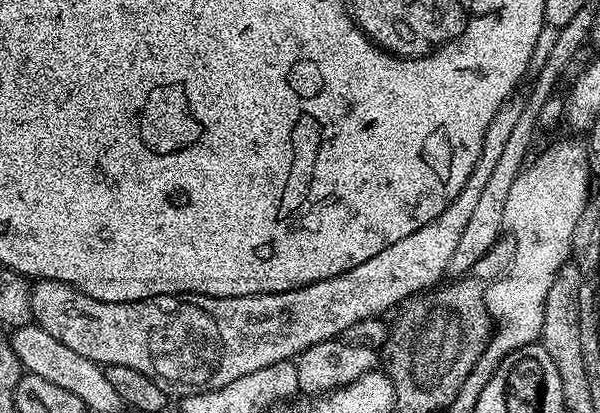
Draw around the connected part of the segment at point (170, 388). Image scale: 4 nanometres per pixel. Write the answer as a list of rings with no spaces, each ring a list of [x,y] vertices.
[[[516,93],[510,95],[493,113],[493,121],[489,121],[489,129],[485,129],[485,141],[481,149],[481,157],[477,157],[477,165],[473,165],[473,173],[469,173],[469,181],[453,197],[453,201],[429,225],[421,225],[417,233],[409,233],[409,237],[401,237],[389,249],[381,249],[377,257],[369,257],[369,261],[361,261],[357,269],[349,269],[337,277],[329,277],[325,281],[317,281],[313,285],[298,287],[292,291],[281,293],[265,293],[264,295],[246,295],[245,297],[213,297],[212,295],[158,295],[132,303],[110,303],[97,301],[61,281],[37,279],[31,283],[31,304],[33,320],[45,333],[57,337],[69,349],[81,353],[81,357],[89,357],[89,361],[104,368],[113,365],[129,365],[129,369],[137,369],[137,373],[145,373],[149,381],[157,381],[168,396],[182,397],[202,391],[221,389],[231,381],[236,381],[245,374],[251,374],[274,362],[294,360],[296,356],[317,345],[318,342],[339,339],[342,331],[379,315],[382,311],[398,308],[404,301],[428,289],[434,288],[442,275],[448,272],[457,243],[465,232],[465,225],[476,209],[480,200],[481,189],[488,184],[517,121],[520,120],[524,107],[524,96]]]

